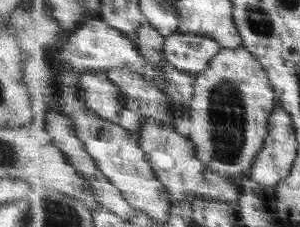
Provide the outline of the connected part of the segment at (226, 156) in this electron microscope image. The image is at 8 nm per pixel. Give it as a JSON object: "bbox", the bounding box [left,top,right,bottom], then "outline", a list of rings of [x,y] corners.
{"bbox":[189,47,281,179],"outline":[[[225,47],[224,51],[213,59],[209,69],[198,75],[189,135],[197,144],[197,156],[220,175],[239,179],[243,175],[250,174],[256,165],[259,153],[267,145],[267,137],[271,133],[271,115],[279,105],[281,105],[280,99],[274,82],[258,58],[246,48]]]}

